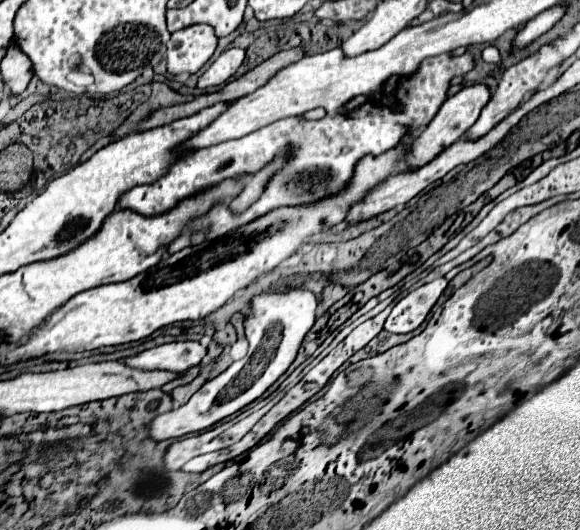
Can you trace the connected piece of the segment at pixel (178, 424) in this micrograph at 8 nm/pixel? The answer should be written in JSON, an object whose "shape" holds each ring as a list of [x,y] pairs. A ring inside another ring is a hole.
{"shape":[[[290,289],[286,293],[262,293],[254,297],[252,309],[250,313],[246,313],[246,337],[250,343],[248,355],[232,363],[218,377],[210,379],[182,407],[158,415],[150,425],[152,439],[178,439],[190,433],[204,431],[262,397],[262,393],[272,383],[276,383],[296,359],[306,333],[316,321],[316,303],[318,301],[314,293],[306,289]]]}

